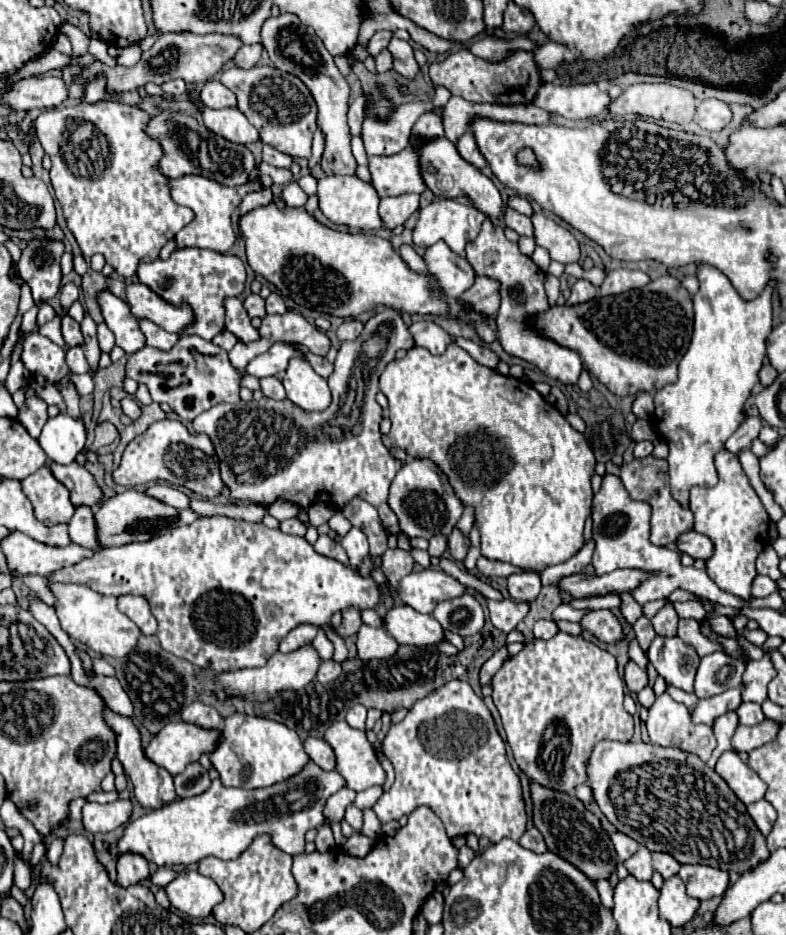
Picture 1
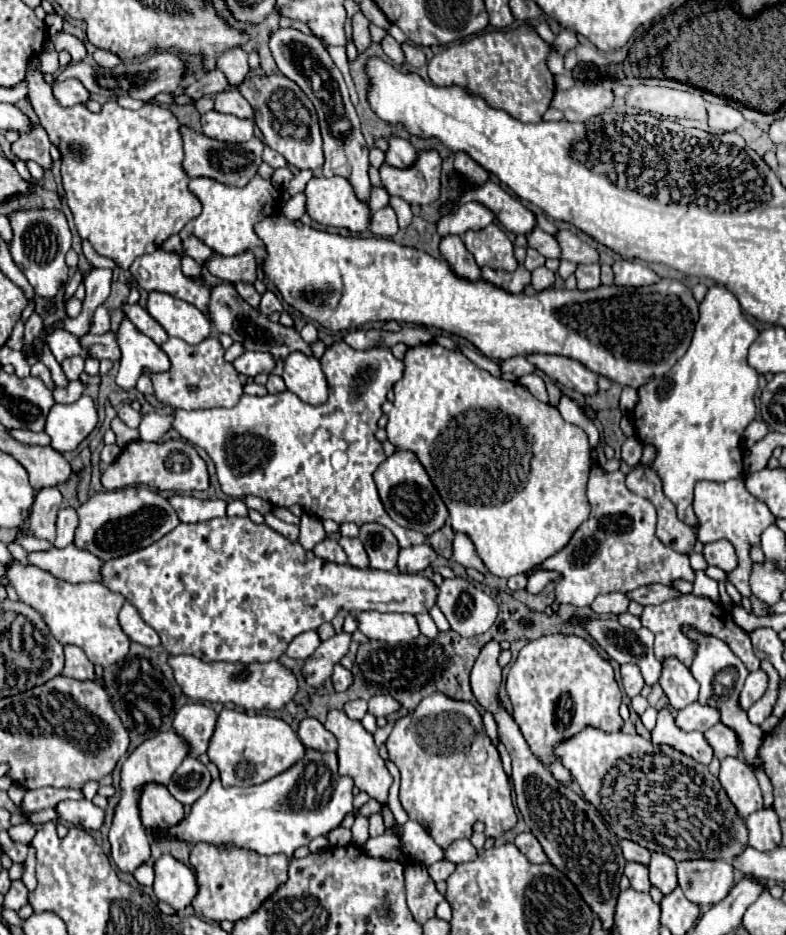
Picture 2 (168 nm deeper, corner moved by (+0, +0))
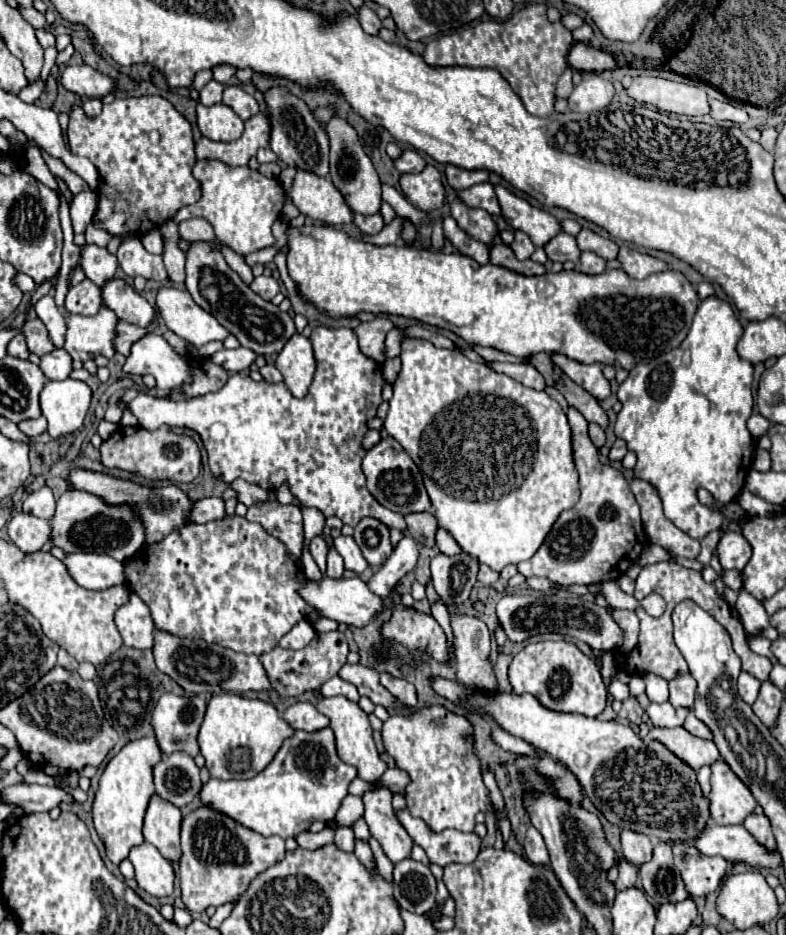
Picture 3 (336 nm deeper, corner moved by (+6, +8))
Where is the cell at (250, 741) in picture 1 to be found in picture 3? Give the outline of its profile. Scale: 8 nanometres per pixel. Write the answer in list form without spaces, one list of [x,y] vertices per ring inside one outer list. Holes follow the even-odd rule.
[[[223,692],[209,700],[197,740],[211,778],[249,780],[273,760],[281,744],[293,736],[293,732],[295,730],[285,724],[281,714],[271,704]]]

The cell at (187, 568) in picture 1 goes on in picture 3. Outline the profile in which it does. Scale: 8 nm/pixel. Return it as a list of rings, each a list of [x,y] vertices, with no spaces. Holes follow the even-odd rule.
[[[237,514],[225,516],[225,520],[211,520],[209,524],[187,522],[161,542],[145,544],[139,554],[125,562],[125,586],[149,606],[155,628],[177,638],[203,638],[207,644],[257,656],[273,650],[305,618],[307,604],[297,596],[297,576],[303,576],[301,564],[289,556],[285,544],[269,536],[261,524],[253,524]]]

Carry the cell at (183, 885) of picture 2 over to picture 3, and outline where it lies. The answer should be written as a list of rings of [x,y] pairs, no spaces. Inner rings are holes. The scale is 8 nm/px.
[[[143,842],[141,846],[137,846],[129,852],[129,860],[135,866],[137,884],[147,894],[157,896],[157,898],[165,898],[165,896],[173,894],[175,870],[169,864],[169,860],[165,860],[161,856],[161,852],[157,852],[157,848]]]

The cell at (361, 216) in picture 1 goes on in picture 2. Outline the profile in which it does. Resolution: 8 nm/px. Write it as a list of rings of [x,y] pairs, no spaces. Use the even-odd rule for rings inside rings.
[[[313,176],[307,182],[305,188],[305,210],[307,214],[317,220],[319,224],[325,226],[337,226],[337,228],[347,228],[351,232],[365,232],[367,224],[369,224],[369,206],[363,204],[355,192],[351,192],[351,184],[347,184],[347,180],[343,180],[341,176],[333,176],[333,178],[325,178],[325,176]]]

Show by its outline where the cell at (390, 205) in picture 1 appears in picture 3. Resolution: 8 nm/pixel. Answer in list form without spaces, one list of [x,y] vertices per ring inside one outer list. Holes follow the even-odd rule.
[[[355,214],[355,216],[353,216],[353,222],[357,224],[357,228],[359,228],[363,234],[377,234],[377,232],[381,232],[381,228],[385,226],[381,214],[377,214],[377,216],[361,216],[361,214]]]

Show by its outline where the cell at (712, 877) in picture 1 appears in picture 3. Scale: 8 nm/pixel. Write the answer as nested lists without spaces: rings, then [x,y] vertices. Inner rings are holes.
[[[687,844],[673,846],[675,864],[685,882],[685,890],[691,898],[707,896],[721,886],[721,880],[727,874],[727,862],[719,856],[705,856],[697,848]]]

